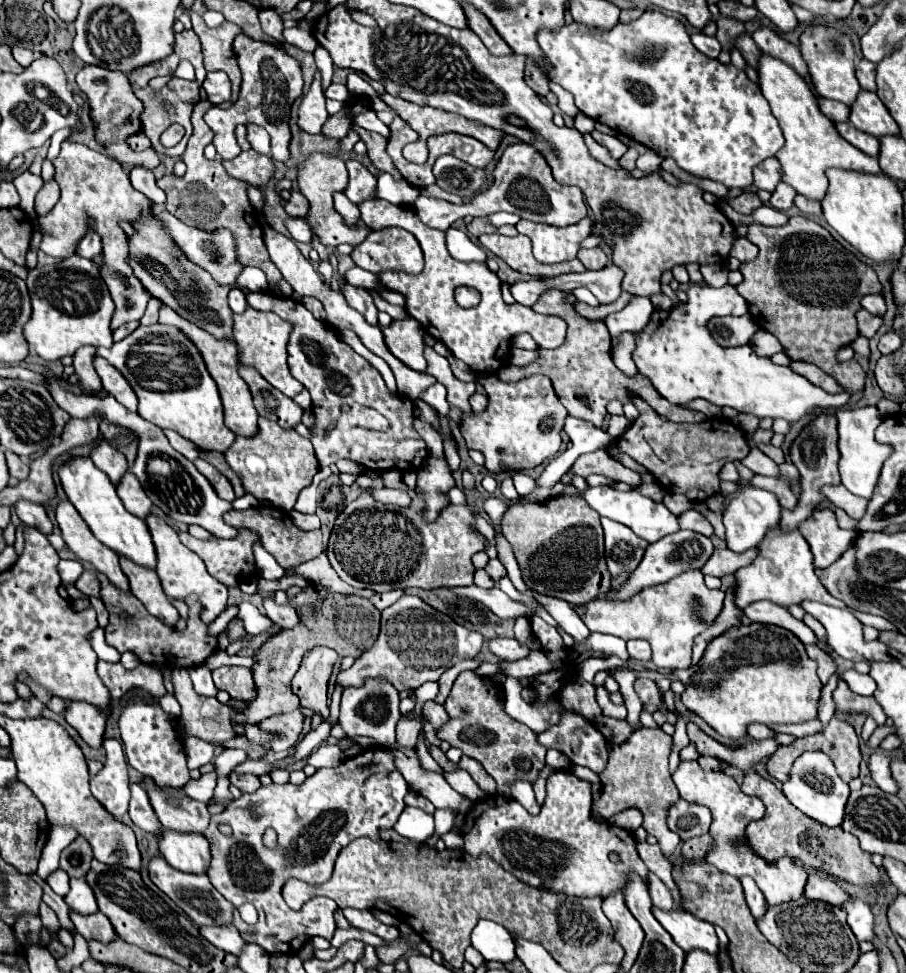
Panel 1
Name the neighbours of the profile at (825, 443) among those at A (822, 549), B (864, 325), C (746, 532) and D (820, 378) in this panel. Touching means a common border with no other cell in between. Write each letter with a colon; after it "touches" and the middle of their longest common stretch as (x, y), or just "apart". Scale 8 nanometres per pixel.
A: touches (808, 517)
B: apart
C: touches (780, 516)
D: apart

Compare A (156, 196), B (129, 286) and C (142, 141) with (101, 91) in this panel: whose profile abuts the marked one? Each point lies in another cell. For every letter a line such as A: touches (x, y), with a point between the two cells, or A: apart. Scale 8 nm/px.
A: touches (142, 167)
B: touches (119, 162)
C: touches (131, 147)

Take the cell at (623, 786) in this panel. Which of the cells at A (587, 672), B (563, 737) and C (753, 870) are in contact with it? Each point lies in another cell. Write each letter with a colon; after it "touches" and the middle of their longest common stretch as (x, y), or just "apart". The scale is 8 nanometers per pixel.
A: apart
B: touches (607, 758)
C: touches (676, 785)

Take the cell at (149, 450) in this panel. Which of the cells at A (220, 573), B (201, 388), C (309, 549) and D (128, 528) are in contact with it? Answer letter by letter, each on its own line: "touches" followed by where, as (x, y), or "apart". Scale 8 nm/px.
A: touches (226, 538)
B: touches (148, 420)
C: touches (227, 523)
D: apart

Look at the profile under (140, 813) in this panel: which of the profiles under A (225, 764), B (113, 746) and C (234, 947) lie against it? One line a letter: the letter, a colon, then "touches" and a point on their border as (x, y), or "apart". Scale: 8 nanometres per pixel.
A: apart
B: touches (129, 797)
C: apart

